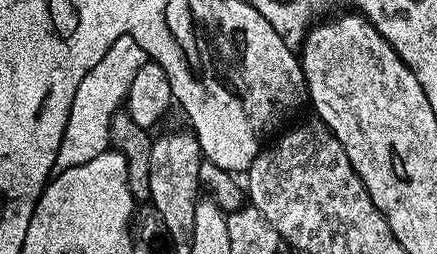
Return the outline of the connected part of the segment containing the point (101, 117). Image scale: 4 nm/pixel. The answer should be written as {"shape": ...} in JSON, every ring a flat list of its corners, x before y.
{"shape":[[124,36,115,38,107,54,103,54,103,58,99,58,99,62,91,70,87,70,83,82,79,82,79,90,75,90,71,114,67,114,63,142,59,142,59,154,55,158,57,172,71,170,71,166,83,166,83,162,91,162,91,158,99,158,99,154,110,151,111,122,125,103,131,78,139,74,146,62,143,46,139,46,135,38]]}

